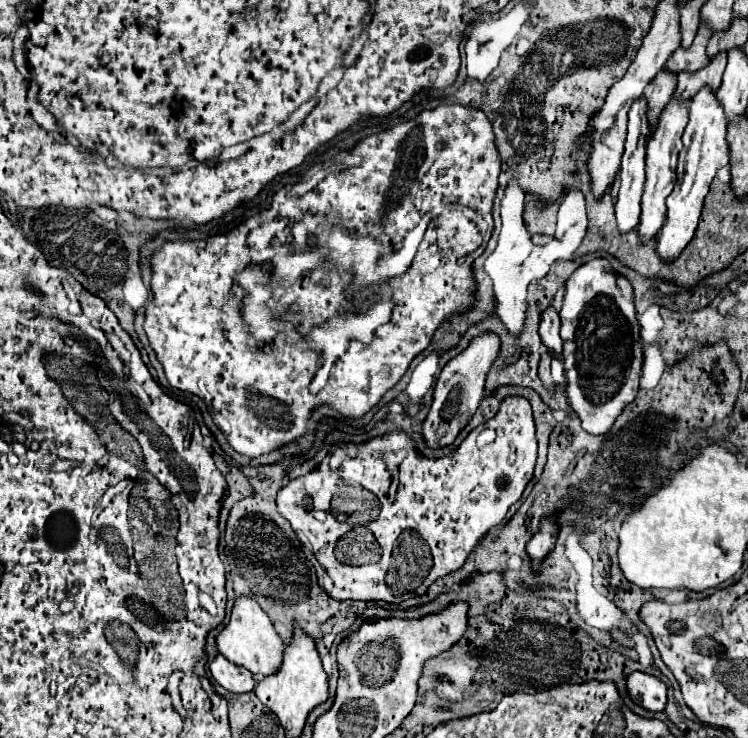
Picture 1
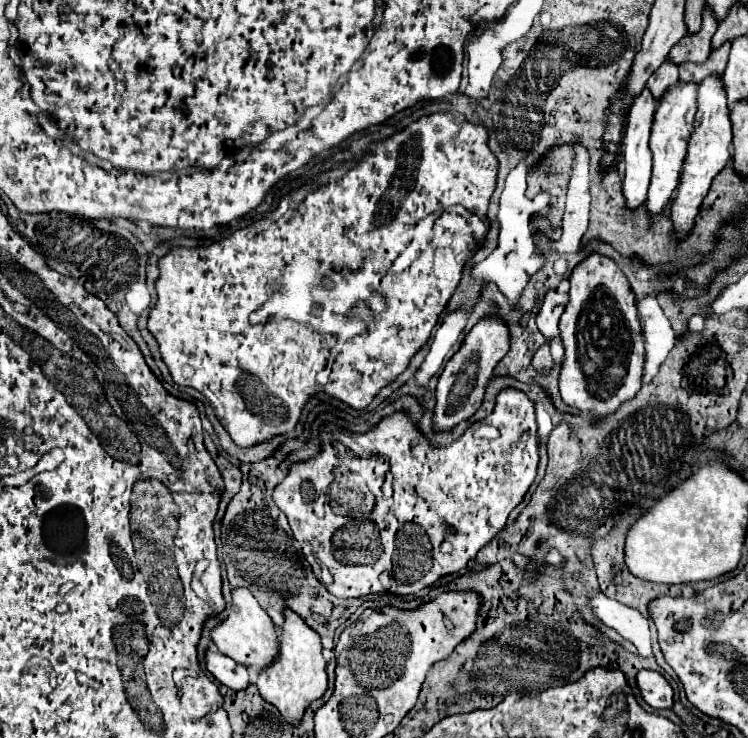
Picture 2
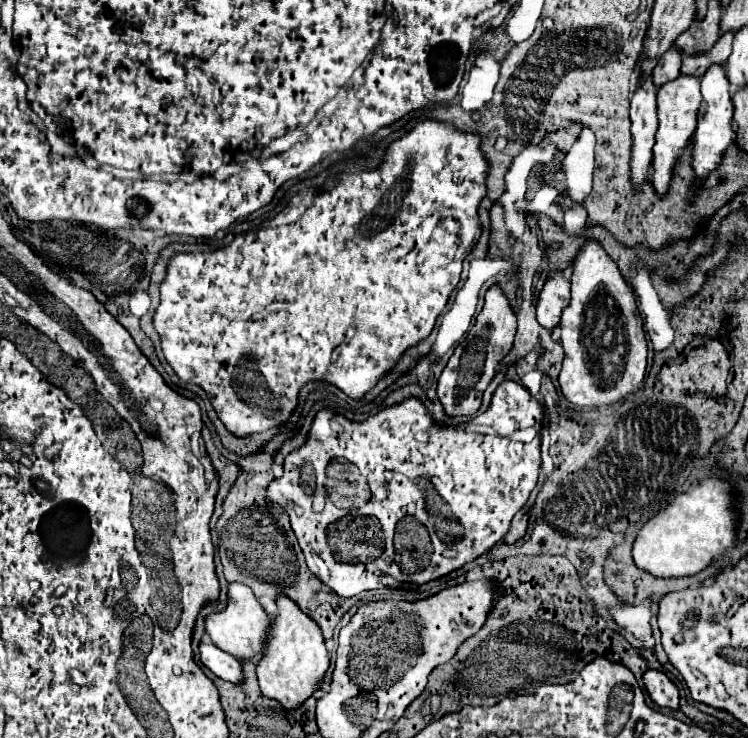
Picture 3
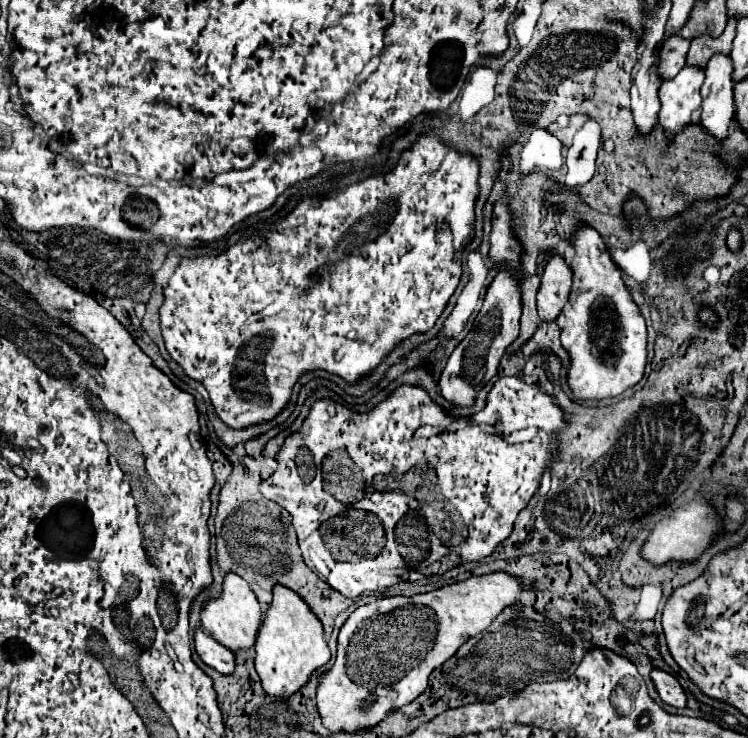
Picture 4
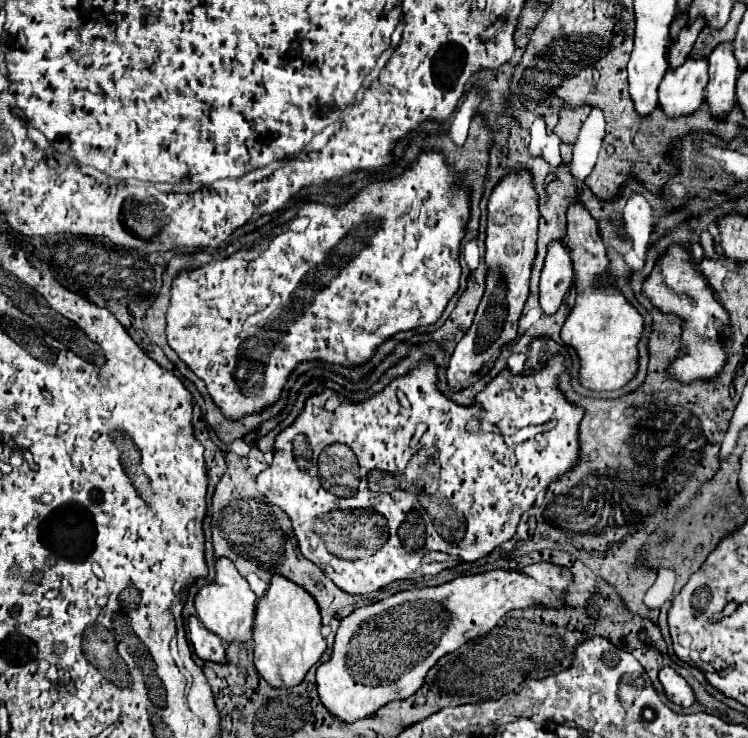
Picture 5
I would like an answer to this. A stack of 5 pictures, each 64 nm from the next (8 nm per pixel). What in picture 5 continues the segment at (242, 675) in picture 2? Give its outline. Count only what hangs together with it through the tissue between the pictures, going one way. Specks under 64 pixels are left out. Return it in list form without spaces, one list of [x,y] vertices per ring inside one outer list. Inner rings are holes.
[[[188,618],[188,632],[190,632],[190,638],[192,638],[192,646],[194,646],[194,652],[202,658],[202,660],[208,660],[208,662],[216,662],[216,664],[226,664],[228,658],[226,658],[226,646],[224,642],[212,634],[210,630],[206,630],[198,618]]]

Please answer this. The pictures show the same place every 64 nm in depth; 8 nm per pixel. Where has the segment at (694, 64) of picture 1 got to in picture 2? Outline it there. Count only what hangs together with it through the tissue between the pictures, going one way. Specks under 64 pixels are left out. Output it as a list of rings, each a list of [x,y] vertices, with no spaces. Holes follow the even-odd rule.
[[[704,10],[700,32],[684,36],[680,40],[680,44],[674,46],[668,60],[676,66],[680,66],[684,62],[696,62],[696,64],[706,62],[710,52],[712,52],[710,50],[710,40],[712,40],[712,34],[716,32],[716,26],[718,26],[716,18],[712,18],[712,14],[708,14],[708,10]]]

